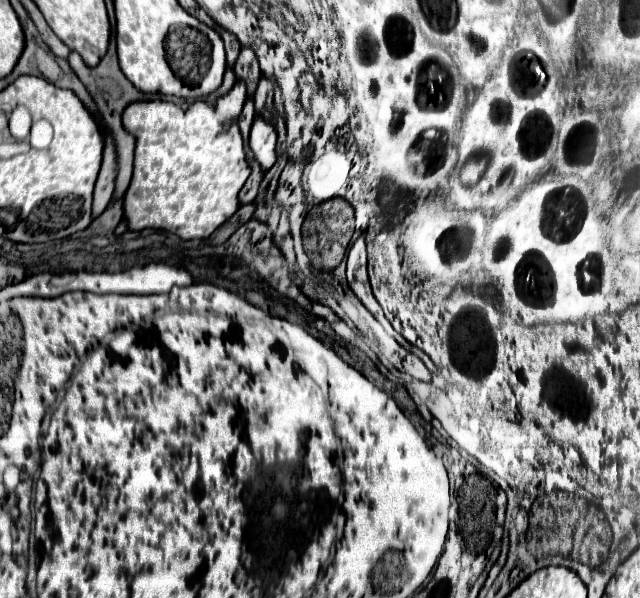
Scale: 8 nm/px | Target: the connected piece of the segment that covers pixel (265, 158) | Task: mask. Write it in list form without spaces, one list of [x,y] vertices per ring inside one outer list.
[[[256,116],[252,124],[250,148],[262,166],[262,172],[268,172],[276,162],[276,130],[266,120],[260,120],[260,116]]]

